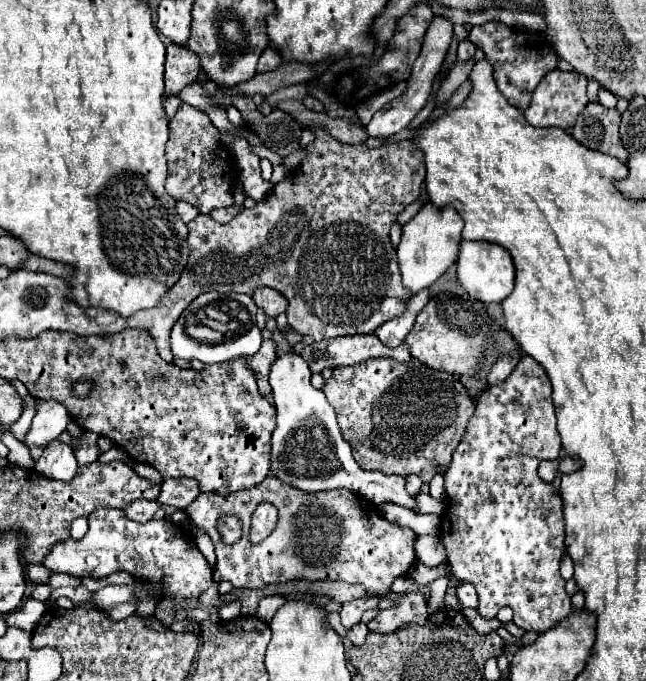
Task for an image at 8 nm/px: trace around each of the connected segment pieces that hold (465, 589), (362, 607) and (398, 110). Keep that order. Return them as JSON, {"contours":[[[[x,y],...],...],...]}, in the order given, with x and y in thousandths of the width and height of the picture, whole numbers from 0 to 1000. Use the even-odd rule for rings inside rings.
{"contours":[[[[717,856],[707,862],[707,880],[711,880],[711,888],[720,894],[720,891],[732,891],[738,894],[738,871],[732,865],[732,859],[726,856]]],[[[571,877],[571,880],[546,880],[540,885],[531,888],[528,894],[528,915],[543,924],[546,918],[553,918],[559,912],[559,903],[568,897],[568,894],[580,894],[584,891],[584,877]]],[[[673,22],[670,31],[667,31],[667,37],[664,37],[664,43],[661,43],[661,48],[658,48],[655,72],[652,72],[652,78],[649,78],[649,84],[646,84],[646,90],[642,90],[642,95],[639,95],[639,107],[636,107],[636,113],[633,113],[633,119],[630,119],[630,131],[627,131],[624,140],[615,145],[615,151],[587,160],[587,163],[577,169],[574,181],[565,186],[574,201],[605,201],[605,198],[618,195],[618,192],[627,189],[627,186],[636,181],[636,175],[655,160],[655,154],[658,154],[661,145],[664,145],[670,116],[676,113],[676,107],[680,107],[680,101],[683,101],[683,93],[686,93],[686,87],[689,87],[689,81],[692,81],[692,72],[695,72],[695,66],[698,66],[698,57],[701,57],[701,34],[698,34],[692,25]]]]}

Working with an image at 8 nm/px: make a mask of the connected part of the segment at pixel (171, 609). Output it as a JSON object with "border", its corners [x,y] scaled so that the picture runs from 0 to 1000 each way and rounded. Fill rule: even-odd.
{"border":[[[254,880],[246,883],[241,888],[238,905],[254,918],[265,918],[271,909],[272,891],[265,880]]]}

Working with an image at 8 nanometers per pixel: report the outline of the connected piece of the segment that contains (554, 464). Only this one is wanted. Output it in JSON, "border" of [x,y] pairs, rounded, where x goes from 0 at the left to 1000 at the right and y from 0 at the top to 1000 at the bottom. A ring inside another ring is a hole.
{"border":[[[841,677],[837,683],[834,683],[834,700],[841,703],[841,706],[856,706],[859,703],[859,698],[862,698],[862,692],[865,692],[865,677]]]}

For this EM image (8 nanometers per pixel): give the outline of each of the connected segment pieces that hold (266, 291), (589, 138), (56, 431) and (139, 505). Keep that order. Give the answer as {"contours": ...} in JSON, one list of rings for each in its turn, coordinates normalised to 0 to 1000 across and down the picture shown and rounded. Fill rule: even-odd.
{"contours":[[[[401,421],[392,430],[392,439],[395,439],[398,451],[407,454],[410,463],[416,463],[416,465],[429,465],[444,454],[444,439],[420,421]]],[[[912,151],[906,166],[893,175],[884,198],[915,222],[927,222],[971,239],[974,225],[958,204],[961,169],[955,160],[937,160],[930,151]]],[[[57,586],[51,624],[39,642],[39,653],[70,656],[76,648],[88,645],[101,633],[104,621],[107,621],[107,606],[98,592],[82,586]]],[[[218,733],[218,736],[206,736],[200,744],[193,744],[193,753],[197,753],[197,759],[203,765],[228,768],[228,765],[237,762],[243,747],[246,747],[243,736],[224,736],[224,733]]]]}

